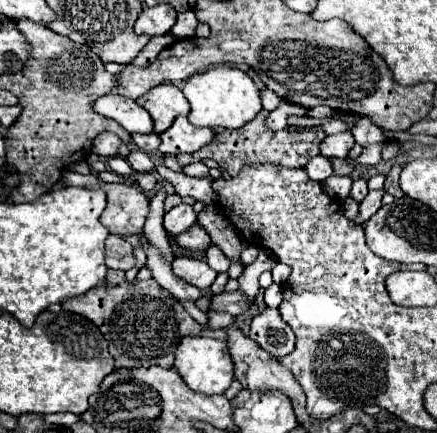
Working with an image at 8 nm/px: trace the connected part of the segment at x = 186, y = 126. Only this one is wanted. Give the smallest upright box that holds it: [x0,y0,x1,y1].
[160,116,214,154]

